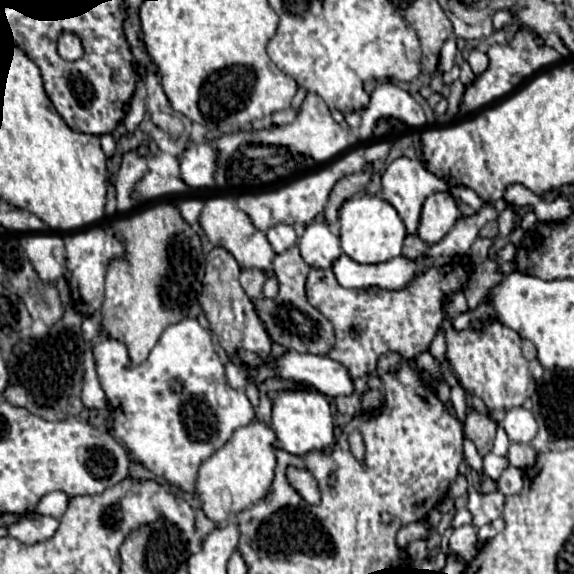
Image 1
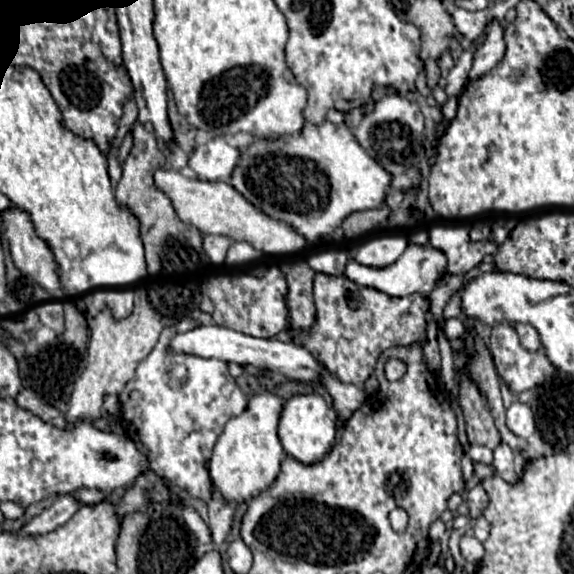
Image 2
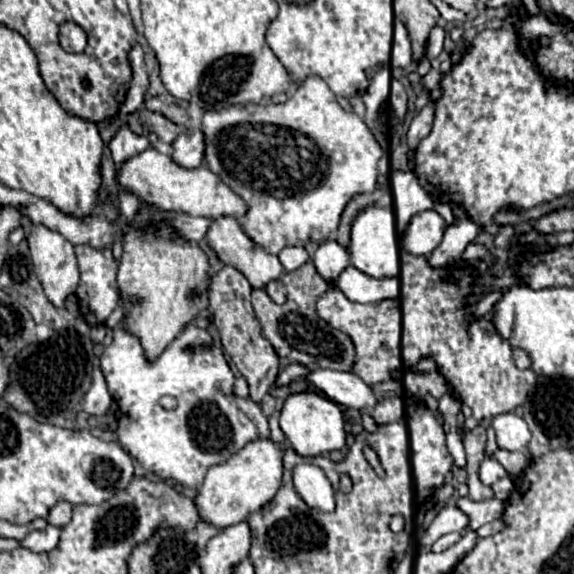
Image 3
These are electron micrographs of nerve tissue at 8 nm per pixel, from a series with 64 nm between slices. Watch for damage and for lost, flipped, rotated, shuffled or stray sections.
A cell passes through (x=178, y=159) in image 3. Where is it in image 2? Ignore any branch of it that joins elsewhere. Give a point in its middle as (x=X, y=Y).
(x=215, y=162)

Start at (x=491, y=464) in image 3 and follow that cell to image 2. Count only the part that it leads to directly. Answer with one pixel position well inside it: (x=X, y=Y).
(x=485, y=456)

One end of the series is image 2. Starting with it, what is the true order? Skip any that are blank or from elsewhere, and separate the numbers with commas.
2, 1, 3

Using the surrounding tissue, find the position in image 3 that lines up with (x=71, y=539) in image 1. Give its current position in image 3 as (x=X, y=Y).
(x=78, y=548)

